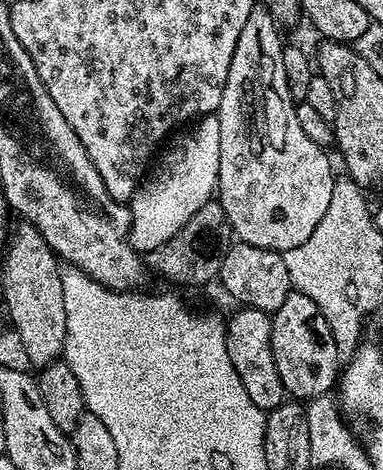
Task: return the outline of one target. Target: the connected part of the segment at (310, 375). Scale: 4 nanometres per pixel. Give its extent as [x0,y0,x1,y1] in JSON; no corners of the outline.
[271,291,343,403]

